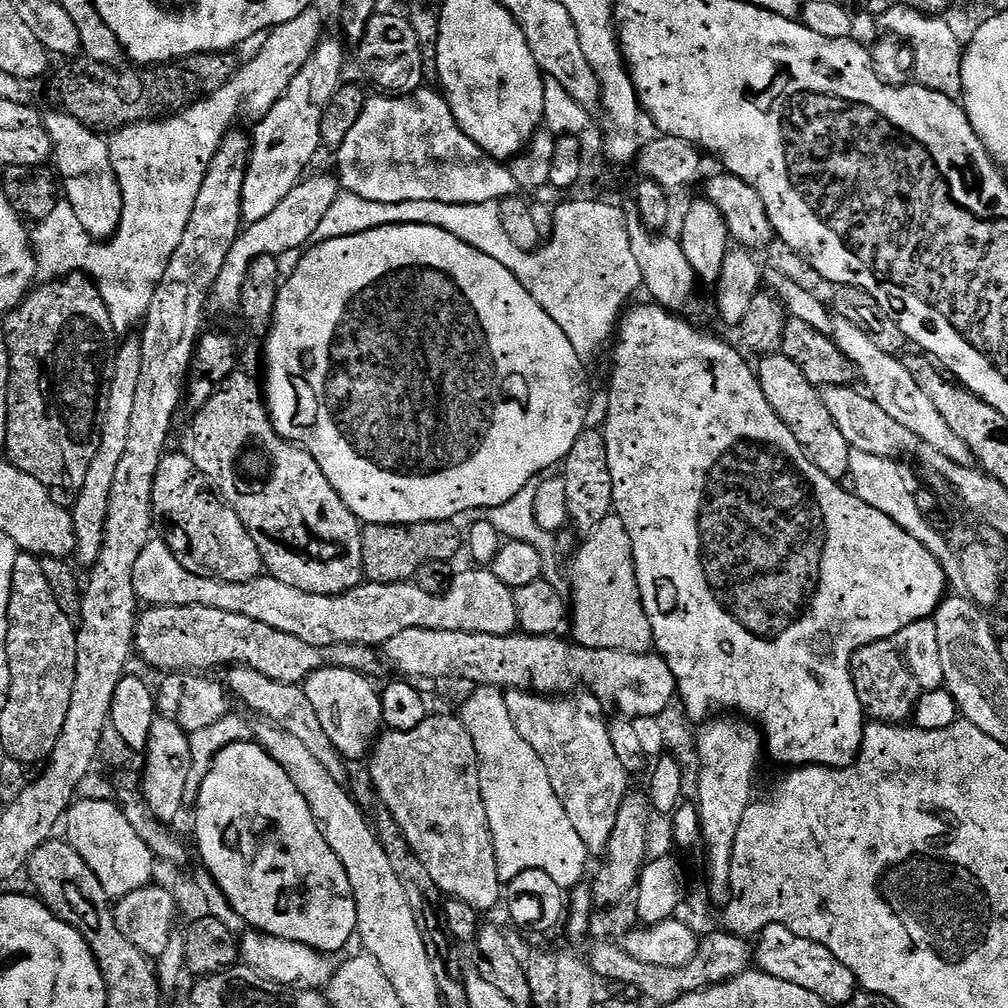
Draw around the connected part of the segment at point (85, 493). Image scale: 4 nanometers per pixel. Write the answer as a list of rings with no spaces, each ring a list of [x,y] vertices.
[[[130,335],[117,349],[115,360],[115,374],[109,383],[114,387],[110,416],[106,424],[106,438],[102,450],[91,462],[86,472],[86,480],[80,491],[76,494],[75,506],[72,506],[73,520],[75,522],[77,551],[76,556],[86,566],[92,566],[98,561],[98,556],[104,544],[104,528],[106,524],[107,511],[113,489],[114,478],[118,464],[126,452],[127,439],[130,436],[130,421],[134,414],[135,395],[138,390],[138,379],[141,377],[141,364],[144,361],[145,348],[143,339],[138,335]]]

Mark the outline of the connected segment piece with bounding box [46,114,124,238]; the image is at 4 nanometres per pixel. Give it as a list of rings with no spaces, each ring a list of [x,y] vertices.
[[[59,114],[52,121],[47,121],[47,131],[49,133],[56,133],[57,144],[54,144],[56,156],[60,163],[64,164],[65,180],[62,180],[62,188],[68,191],[67,199],[74,205],[76,212],[79,214],[81,220],[91,233],[100,235],[99,237],[111,237],[120,227],[120,221],[123,214],[123,190],[119,183],[117,176],[114,157],[109,141],[100,137],[103,136],[99,131],[93,128],[86,127],[82,122],[75,119],[75,117],[67,114]]]

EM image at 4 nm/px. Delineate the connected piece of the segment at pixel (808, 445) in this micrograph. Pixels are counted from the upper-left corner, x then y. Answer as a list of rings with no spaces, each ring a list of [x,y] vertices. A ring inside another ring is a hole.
[[[768,354],[758,364],[758,375],[766,398],[776,413],[791,426],[793,434],[800,439],[814,461],[826,475],[844,478],[849,475],[850,456],[853,450],[846,434],[839,428],[838,422],[830,414],[821,389],[806,378],[803,368],[787,354]],[[843,476],[843,477],[840,477]]]

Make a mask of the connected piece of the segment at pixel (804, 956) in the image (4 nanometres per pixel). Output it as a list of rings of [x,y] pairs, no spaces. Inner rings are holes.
[[[781,924],[765,926],[763,932],[759,933],[759,940],[758,964],[763,971],[770,973],[771,976],[784,978],[786,982],[794,982],[796,986],[803,986],[806,990],[813,991],[830,1006],[836,1006],[836,1004],[851,1005],[855,1001],[858,995],[856,977],[852,975],[850,966],[846,966],[838,958],[830,955],[826,946],[808,940],[805,936],[794,934],[794,930],[790,930]],[[839,980],[844,980],[845,988],[841,992],[832,992]]]

